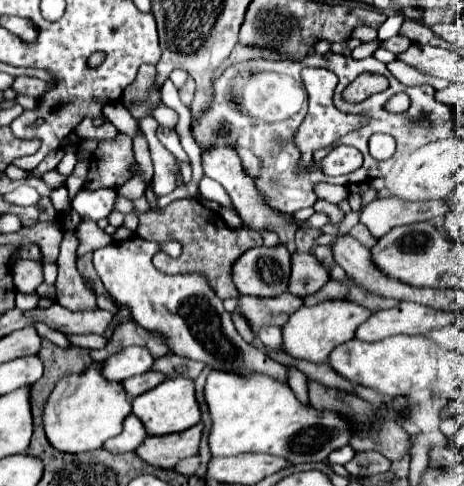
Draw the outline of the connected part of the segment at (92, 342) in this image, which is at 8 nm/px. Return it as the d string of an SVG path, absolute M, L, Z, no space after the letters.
M93 333L67 335L67 339L71 341L71 345L75 345L75 347L87 347L87 349L103 349L103 345L107 343L101 335L93 335Z

